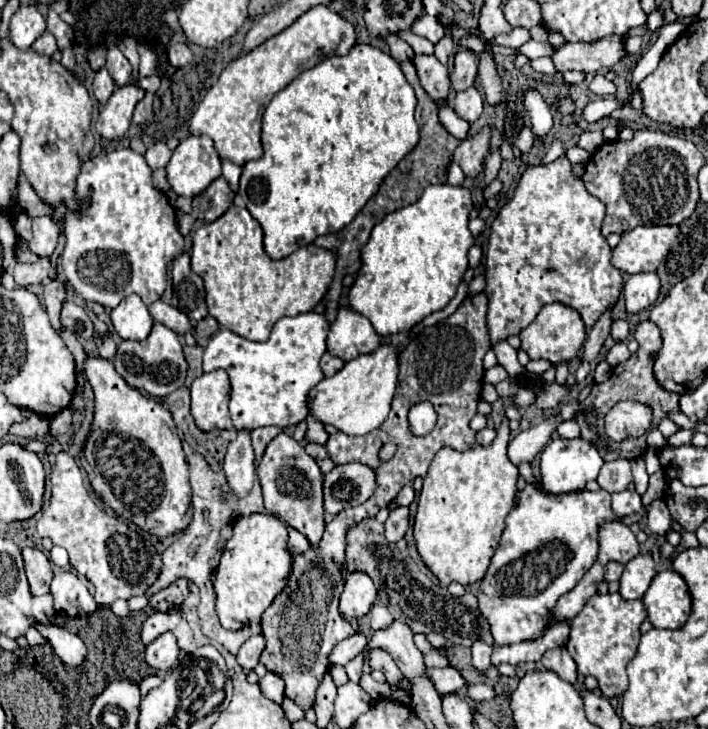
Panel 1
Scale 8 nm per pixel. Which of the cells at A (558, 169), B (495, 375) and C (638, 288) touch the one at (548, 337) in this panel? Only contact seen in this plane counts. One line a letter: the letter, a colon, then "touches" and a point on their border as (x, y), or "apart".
A: touches (566, 306)
B: apart
C: apart

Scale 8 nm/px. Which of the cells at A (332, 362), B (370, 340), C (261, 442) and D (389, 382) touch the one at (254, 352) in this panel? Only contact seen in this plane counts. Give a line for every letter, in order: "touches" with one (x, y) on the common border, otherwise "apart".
A: touches (320, 365)
B: touches (326, 338)
C: touches (268, 425)
D: touches (309, 392)

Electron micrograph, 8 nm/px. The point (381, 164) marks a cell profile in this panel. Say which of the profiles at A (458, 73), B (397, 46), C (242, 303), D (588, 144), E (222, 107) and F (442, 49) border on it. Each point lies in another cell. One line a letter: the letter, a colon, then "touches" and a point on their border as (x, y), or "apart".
A: apart
B: touches (393, 58)
C: touches (262, 238)
D: apart
E: touches (280, 91)
F: apart

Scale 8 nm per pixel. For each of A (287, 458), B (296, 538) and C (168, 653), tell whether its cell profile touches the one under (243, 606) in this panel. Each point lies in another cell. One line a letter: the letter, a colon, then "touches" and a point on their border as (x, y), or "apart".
A: touches (278, 517)
B: touches (286, 543)
C: apart

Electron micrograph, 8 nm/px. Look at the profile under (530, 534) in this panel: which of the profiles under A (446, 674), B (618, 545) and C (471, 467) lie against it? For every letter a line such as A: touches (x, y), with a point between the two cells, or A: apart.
A: apart
B: touches (597, 536)
C: touches (499, 538)

